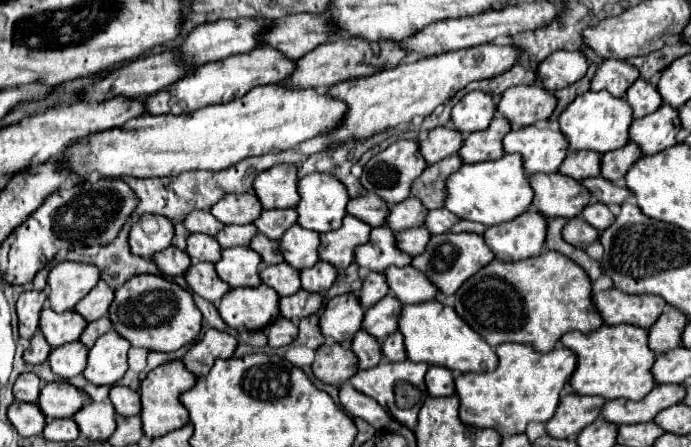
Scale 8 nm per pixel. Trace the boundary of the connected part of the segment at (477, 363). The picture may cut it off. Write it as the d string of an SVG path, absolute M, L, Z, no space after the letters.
M436 300L402 306L398 330L404 336L406 356L412 362L424 362L430 366L436 364L454 372L488 372L498 366L494 350L458 318L454 308L442 306Z

